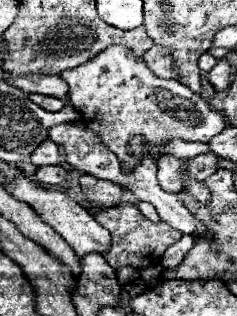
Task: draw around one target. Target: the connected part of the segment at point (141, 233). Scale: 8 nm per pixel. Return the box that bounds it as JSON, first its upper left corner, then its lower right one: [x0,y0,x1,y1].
[94,204,182,270]

